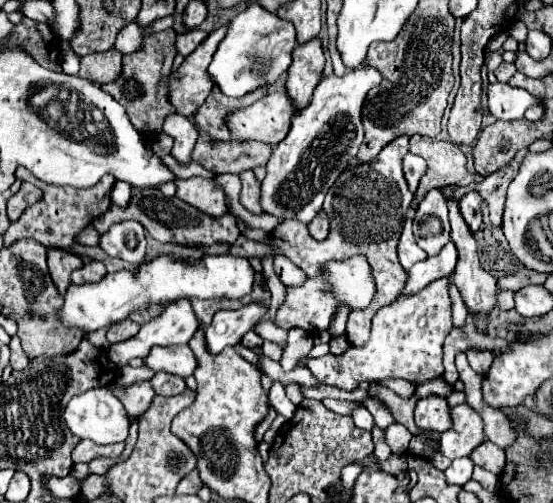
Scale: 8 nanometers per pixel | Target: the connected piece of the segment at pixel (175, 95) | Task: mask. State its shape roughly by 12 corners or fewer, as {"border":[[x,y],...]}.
{"border":[[227,25],[211,31],[177,75],[169,75],[169,97],[187,117],[211,93],[213,53]]}

